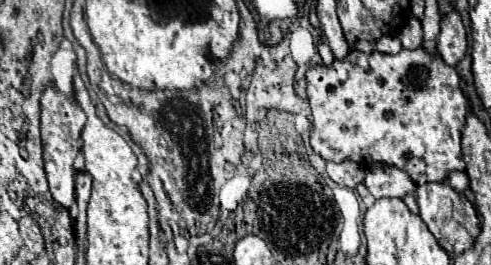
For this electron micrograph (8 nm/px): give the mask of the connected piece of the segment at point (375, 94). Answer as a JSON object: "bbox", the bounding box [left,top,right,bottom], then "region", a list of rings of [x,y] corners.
{"bbox":[307,48,467,184],"region":[[[403,48],[395,56],[351,50],[345,60],[335,60],[331,66],[311,68],[307,72],[307,94],[313,110],[311,146],[323,160],[355,160],[363,168],[369,168],[375,162],[397,166],[407,170],[417,184],[439,182],[451,170],[465,170],[461,154],[461,130],[467,114],[467,98],[461,92],[459,74],[439,56],[431,58],[423,48]]]}

